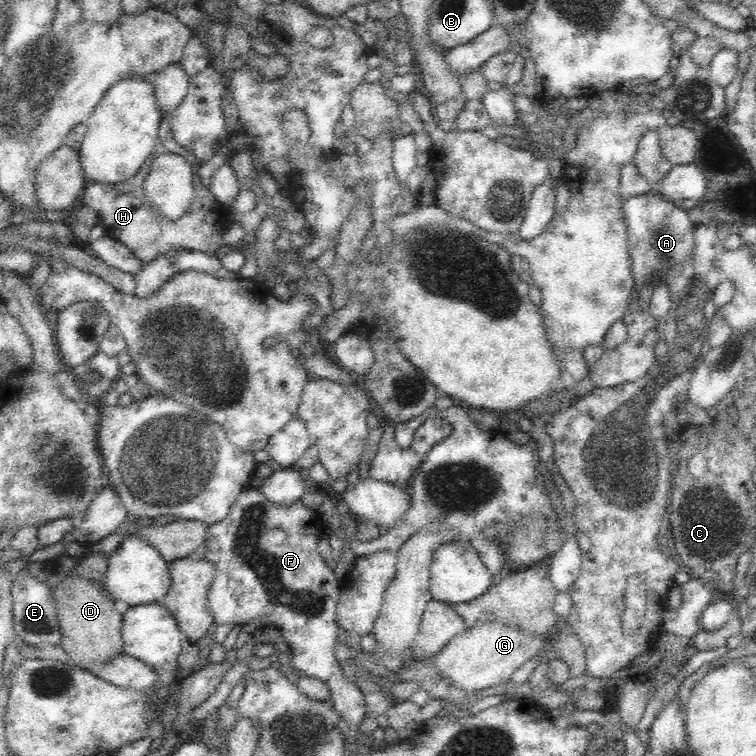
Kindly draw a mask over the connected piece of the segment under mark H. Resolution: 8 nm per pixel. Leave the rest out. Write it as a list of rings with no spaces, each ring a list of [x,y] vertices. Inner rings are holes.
[[[168,115],[164,116],[159,124],[156,146],[146,162],[139,168],[138,174],[134,174],[130,180],[112,186],[87,181],[81,194],[83,205],[98,213],[98,219],[105,229],[106,235],[122,242],[139,260],[146,264],[153,262],[160,256],[171,253],[174,255],[181,251],[202,252],[209,256],[215,255],[215,252],[219,250],[218,244],[222,240],[223,234],[230,228],[230,219],[233,218],[232,208],[220,204],[209,189],[200,182],[198,174],[200,162],[190,152],[186,152],[182,146],[178,146],[172,140],[170,125]],[[166,152],[183,156],[192,165],[194,171],[193,199],[190,201],[190,208],[178,220],[169,220],[163,216],[156,209],[156,206],[148,201],[148,197],[144,193],[144,180],[150,172],[152,162],[160,154],[166,154]]]

